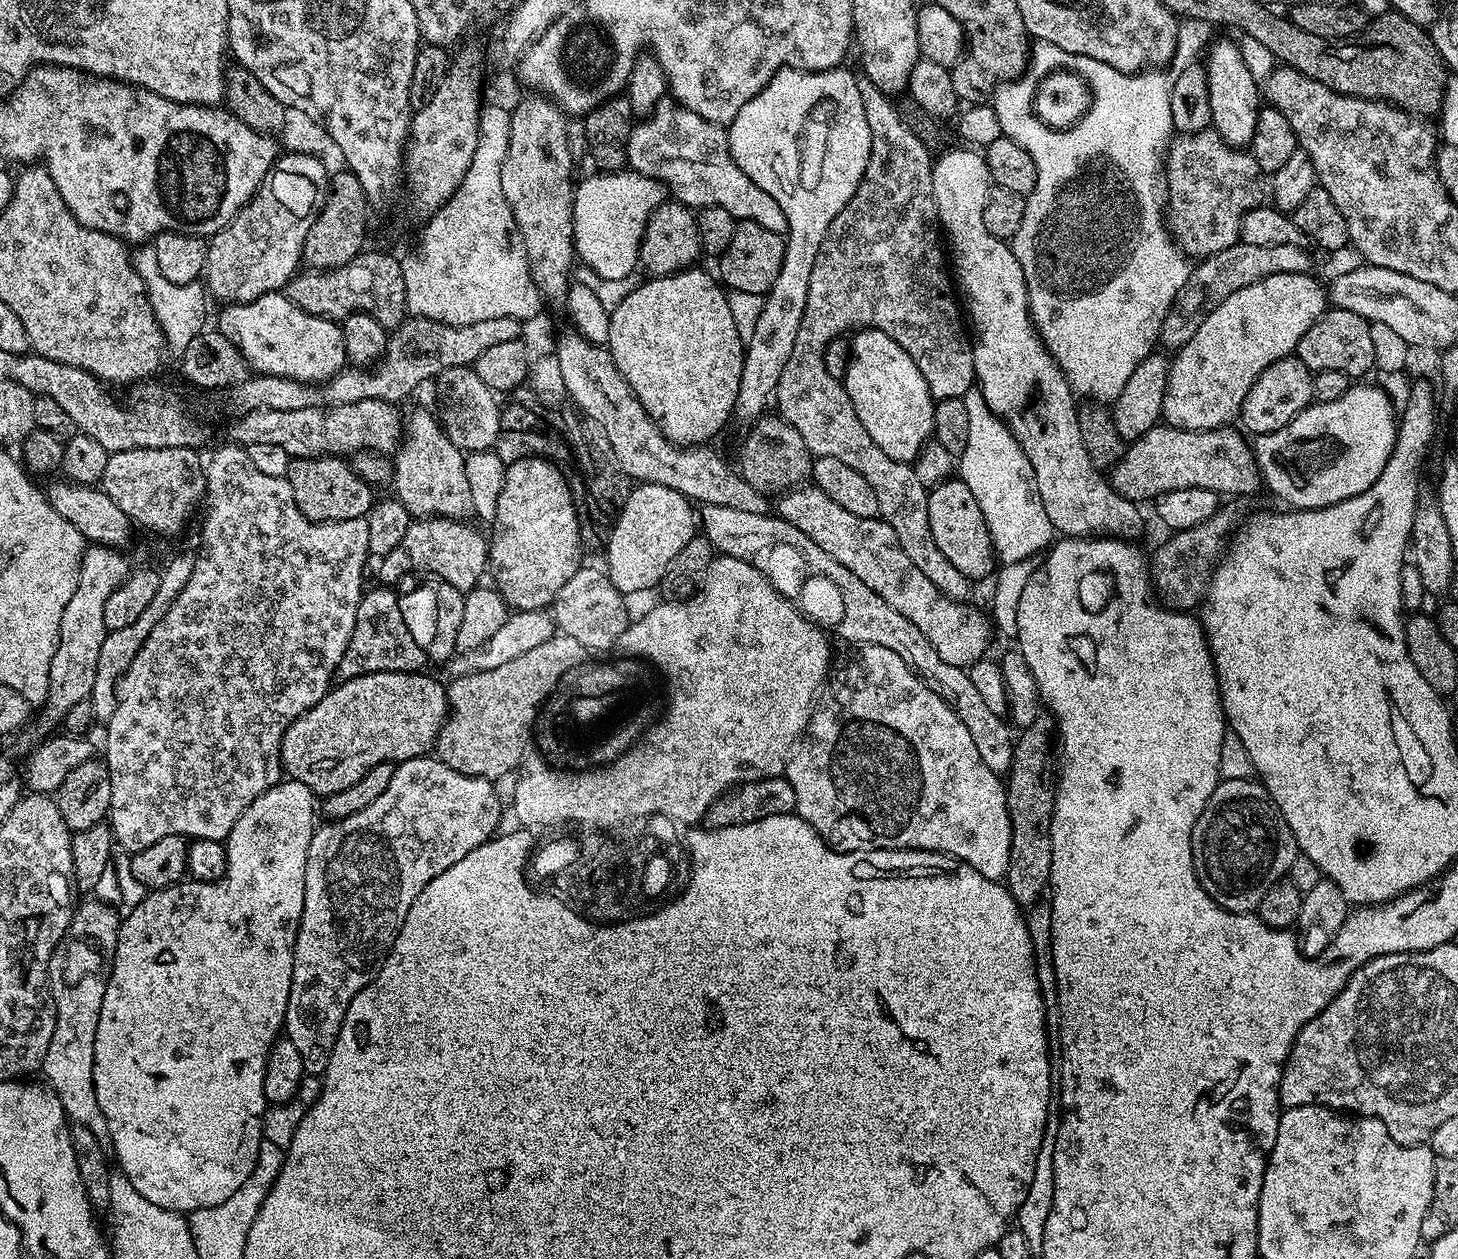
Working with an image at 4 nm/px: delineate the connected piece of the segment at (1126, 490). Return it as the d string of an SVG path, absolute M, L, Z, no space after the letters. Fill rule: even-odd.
M1151 428L1125 447L1123 458L1111 469L1110 483L1118 494L1133 502L1151 501L1170 490L1186 490L1186 486L1202 486L1224 498L1248 498L1251 492L1261 491L1262 477L1253 445L1234 429Z

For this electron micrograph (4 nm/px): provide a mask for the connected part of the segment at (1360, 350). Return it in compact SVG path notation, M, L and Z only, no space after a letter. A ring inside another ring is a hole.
M1329 307L1302 334L1296 347L1295 357L1301 360L1308 371L1315 374L1322 370L1338 370L1338 374L1346 374L1349 378L1364 378L1374 368L1374 345L1370 339L1370 323L1358 314L1350 314L1350 310Z

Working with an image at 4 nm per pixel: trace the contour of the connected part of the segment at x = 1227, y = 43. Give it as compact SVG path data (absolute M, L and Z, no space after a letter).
M1216 40L1208 48L1204 64L1208 76L1211 127L1232 148L1247 149L1254 138L1254 125L1262 107L1262 88L1243 61L1243 50L1235 40Z

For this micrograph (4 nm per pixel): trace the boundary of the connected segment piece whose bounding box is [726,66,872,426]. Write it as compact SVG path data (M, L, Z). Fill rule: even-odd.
M841 66L825 72L802 72L799 68L781 68L758 95L750 98L750 102L746 102L746 106L742 106L742 110L738 110L738 114L726 128L728 149L732 155L732 161L740 167L742 174L746 174L746 178L750 178L750 182L754 182L762 190L766 190L766 194L770 194L770 198L774 198L774 202L778 202L778 206L782 206L782 214L786 214L786 222L788 223L784 245L784 271L778 274L778 278L774 278L774 286L764 296L762 314L758 314L758 326L754 326L754 338L747 340L744 350L742 382L738 382L738 398L734 402L734 410L732 411L735 423L744 424L743 426L755 424L761 416L769 411L770 405L773 403L778 378L782 378L782 370L786 370L786 361L789 360L790 353L794 350L794 338L798 338L798 326L802 326L802 314L806 310L806 293L810 290L810 274L814 270L814 258L818 258L818 250L826 238L832 219L848 205L850 198L854 198L858 186L864 181L864 171L868 165L872 149L870 126L866 126L866 110L862 110L862 96L858 94L856 76L853 73L848 73L846 69L847 67Z

